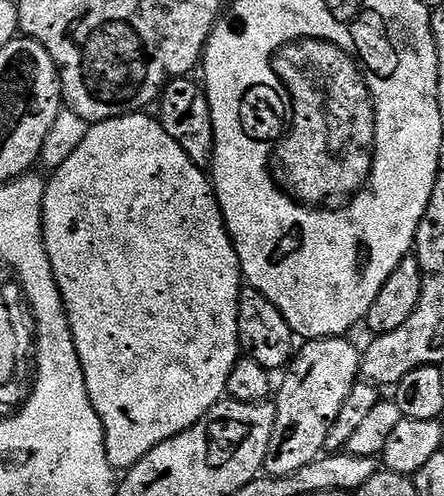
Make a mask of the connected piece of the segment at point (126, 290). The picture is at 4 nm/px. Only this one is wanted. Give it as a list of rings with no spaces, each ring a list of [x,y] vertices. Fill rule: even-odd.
[[[148,112],[123,114],[121,118],[111,118],[105,122],[93,122],[87,127],[85,138],[74,148],[74,152],[62,165],[51,171],[44,187],[44,247],[54,272],[54,280],[64,297],[64,307],[68,313],[70,332],[74,336],[74,348],[78,348],[78,360],[86,376],[86,392],[98,420],[102,420],[106,456],[113,470],[127,472],[142,460],[158,444],[178,436],[195,422],[200,422],[210,408],[219,404],[228,393],[230,372],[240,357],[240,337],[238,336],[238,304],[242,289],[242,275],[238,252],[224,223],[216,191],[209,175],[182,152],[182,148],[162,128],[162,124]]]

